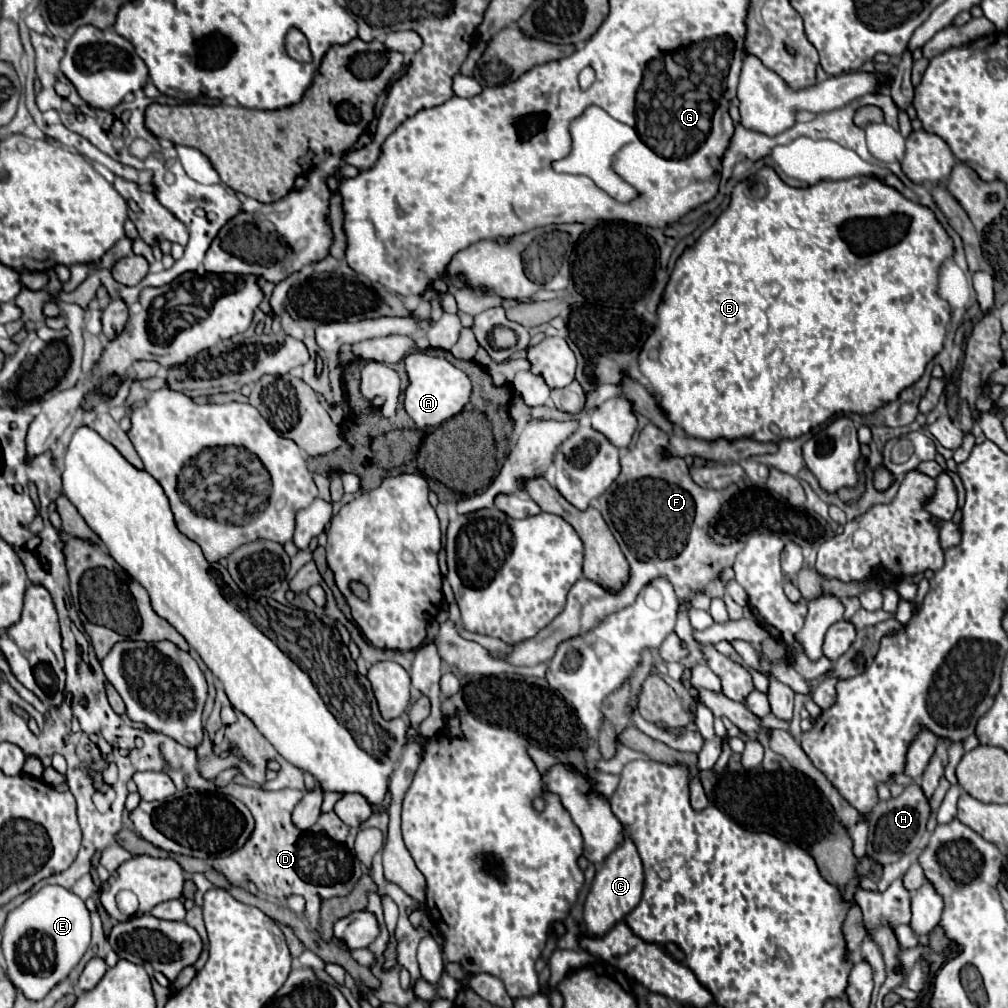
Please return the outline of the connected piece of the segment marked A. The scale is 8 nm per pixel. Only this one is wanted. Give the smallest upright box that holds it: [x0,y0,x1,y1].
[405,352,471,430]

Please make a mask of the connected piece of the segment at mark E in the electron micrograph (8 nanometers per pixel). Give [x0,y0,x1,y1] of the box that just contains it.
[3,886,91,1000]

